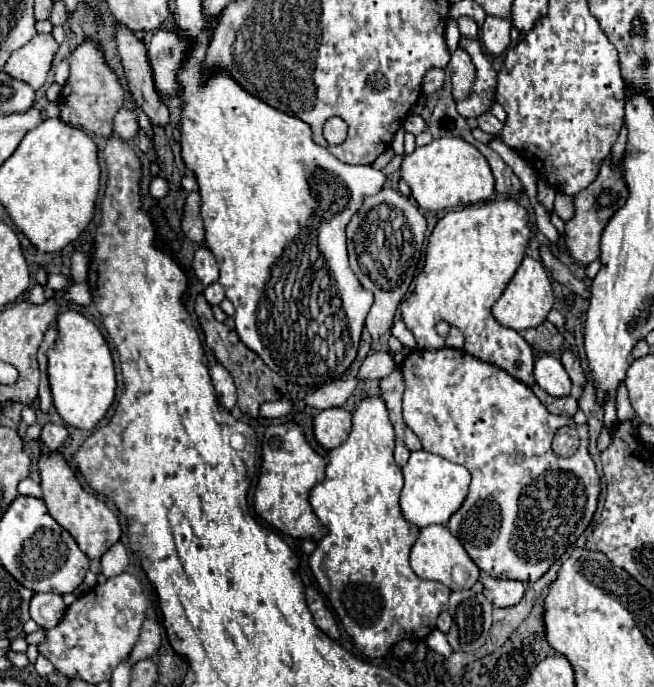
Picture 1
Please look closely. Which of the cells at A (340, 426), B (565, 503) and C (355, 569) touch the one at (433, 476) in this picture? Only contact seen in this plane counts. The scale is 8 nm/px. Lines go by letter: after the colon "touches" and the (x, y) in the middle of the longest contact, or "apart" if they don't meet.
A: apart
B: touches (460, 465)
C: touches (400, 506)

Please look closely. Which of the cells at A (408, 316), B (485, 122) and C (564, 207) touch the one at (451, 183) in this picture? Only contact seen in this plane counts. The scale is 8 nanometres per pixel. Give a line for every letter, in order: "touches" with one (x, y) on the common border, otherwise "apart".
A: touches (470, 204)
B: apart
C: apart

